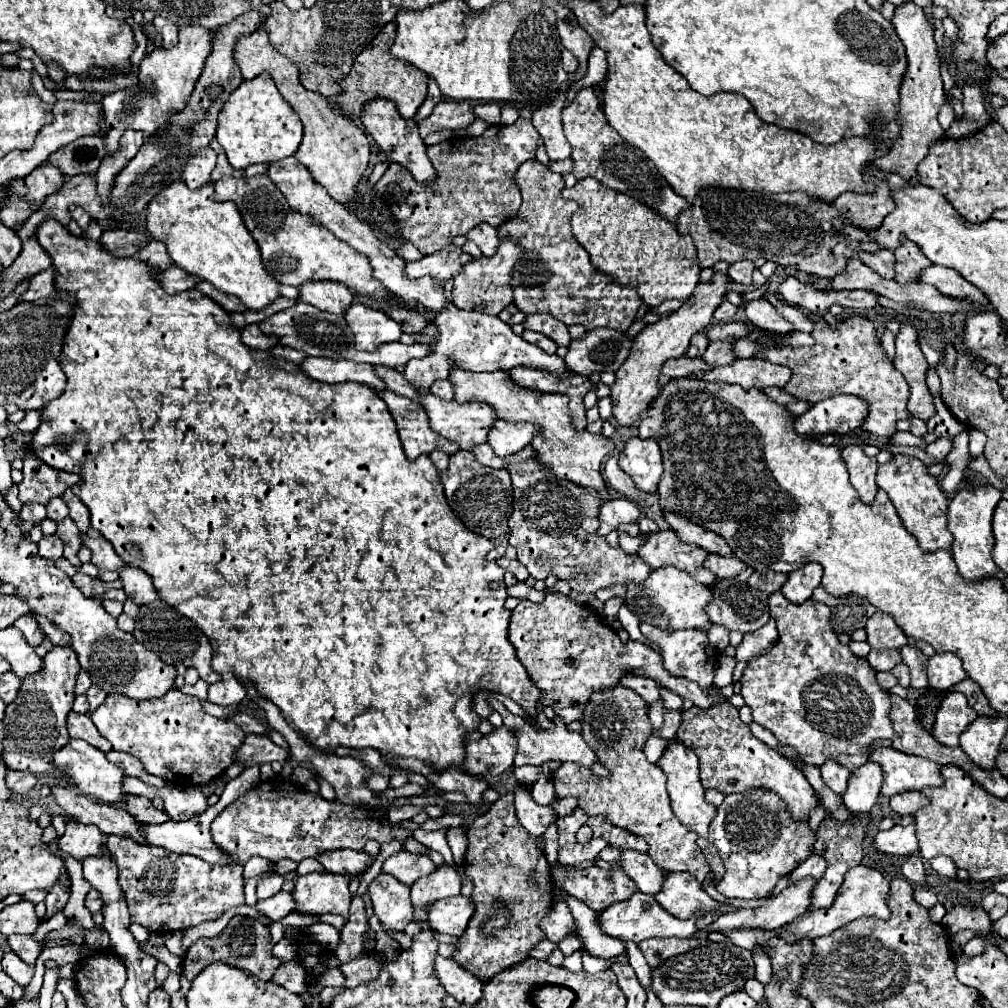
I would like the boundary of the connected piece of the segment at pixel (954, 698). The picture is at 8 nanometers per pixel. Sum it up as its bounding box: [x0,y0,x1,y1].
[933,693,977,747]

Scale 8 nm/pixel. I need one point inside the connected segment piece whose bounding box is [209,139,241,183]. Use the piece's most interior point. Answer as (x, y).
(222, 168)

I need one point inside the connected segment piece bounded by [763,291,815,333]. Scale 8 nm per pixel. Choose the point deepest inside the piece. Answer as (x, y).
(801, 321)

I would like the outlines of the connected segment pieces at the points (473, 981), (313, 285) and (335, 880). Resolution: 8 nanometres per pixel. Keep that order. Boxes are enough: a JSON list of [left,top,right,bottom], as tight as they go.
[[435,955,485,1005],[299,281,355,315],[293,875,351,913]]

